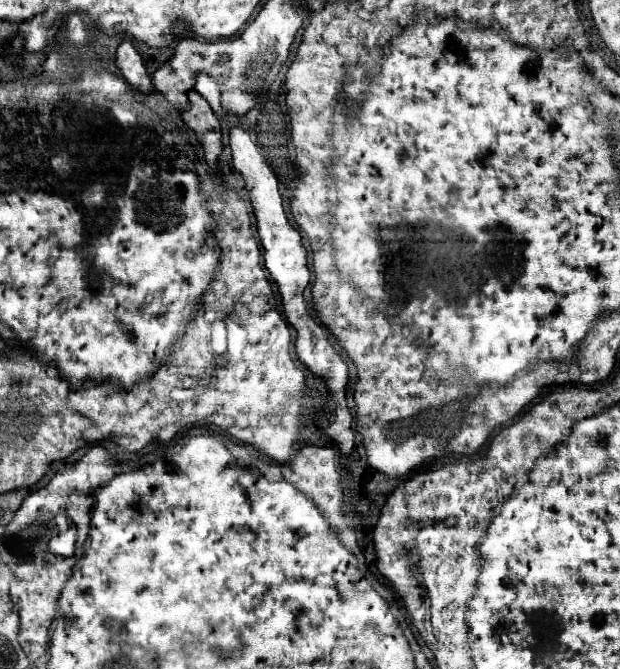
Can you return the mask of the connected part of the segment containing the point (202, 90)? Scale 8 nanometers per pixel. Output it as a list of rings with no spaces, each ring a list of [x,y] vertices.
[[[198,75],[196,79],[196,91],[210,103],[210,107],[214,109],[216,115],[222,115],[222,107],[220,107],[220,93],[218,93],[218,85],[212,77],[208,75]]]

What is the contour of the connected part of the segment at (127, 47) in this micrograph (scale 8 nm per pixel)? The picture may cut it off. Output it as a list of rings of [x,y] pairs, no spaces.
[[[124,39],[124,43],[118,47],[118,53],[116,53],[116,65],[122,73],[122,77],[138,91],[142,93],[152,93],[152,83],[150,83],[150,77],[146,73],[146,67],[144,67],[144,59],[140,57],[140,53],[134,49],[132,41],[130,39]]]

